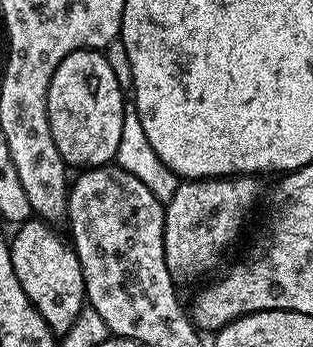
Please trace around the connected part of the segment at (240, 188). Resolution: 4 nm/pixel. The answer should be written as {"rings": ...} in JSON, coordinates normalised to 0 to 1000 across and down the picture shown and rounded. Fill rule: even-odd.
{"rings":[[[764,504],[594,516],[572,530],[562,562],[524,591],[524,758],[537,758],[559,816],[642,813],[674,795],[668,787],[706,758],[735,703],[770,677],[837,556],[824,522],[834,519],[812,504]]]}

